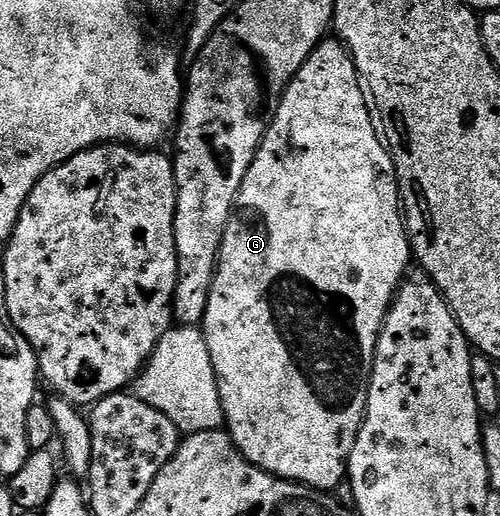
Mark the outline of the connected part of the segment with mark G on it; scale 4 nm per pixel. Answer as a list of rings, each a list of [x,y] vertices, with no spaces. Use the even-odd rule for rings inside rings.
[[[326,38],[310,54],[307,62],[303,62],[293,81],[285,88],[268,121],[259,150],[247,170],[247,178],[243,178],[233,217],[223,234],[217,273],[209,291],[207,314],[203,321],[207,350],[211,350],[211,366],[215,366],[221,409],[225,415],[224,427],[250,464],[259,466],[281,480],[294,480],[297,484],[316,488],[318,492],[332,493],[337,490],[333,488],[340,484],[342,487],[347,476],[349,455],[357,441],[361,423],[365,420],[365,403],[369,397],[369,376],[373,372],[377,339],[385,325],[389,309],[397,298],[397,290],[406,279],[405,271],[409,268],[409,260],[411,264],[409,234],[405,231],[401,189],[397,187],[397,171],[393,158],[389,155],[384,139],[379,135],[379,128],[375,123],[366,89],[357,74],[353,56],[340,39]]]

